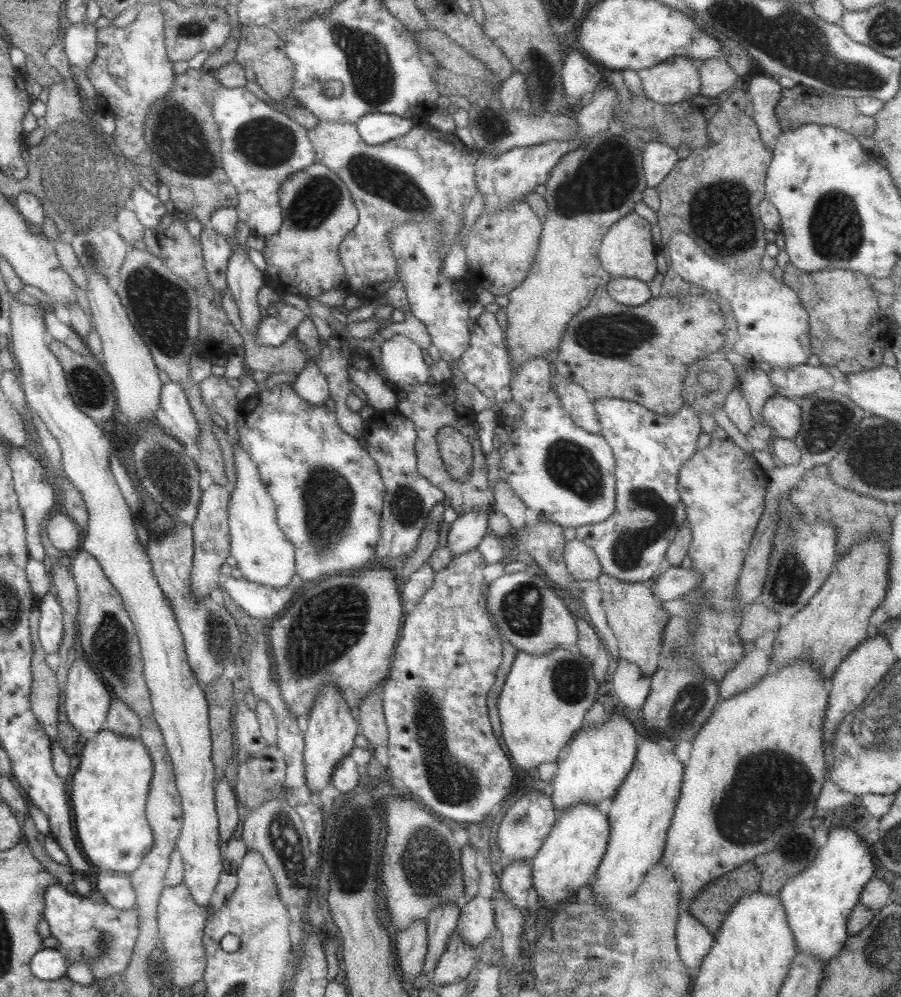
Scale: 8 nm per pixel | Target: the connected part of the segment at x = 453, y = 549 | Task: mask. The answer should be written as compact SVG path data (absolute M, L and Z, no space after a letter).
M473 509L463 513L448 528L446 545L453 556L477 548L483 535L488 532L488 511Z

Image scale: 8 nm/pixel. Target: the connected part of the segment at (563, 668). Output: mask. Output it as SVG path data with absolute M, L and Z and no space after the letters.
M577 646L572 649L553 647L535 656L517 651L504 686L499 693L497 709L500 718L501 738L511 760L523 770L531 770L541 762L553 762L562 754L568 743L581 729L583 716L596 701L600 687L595 681L591 661L579 653Z

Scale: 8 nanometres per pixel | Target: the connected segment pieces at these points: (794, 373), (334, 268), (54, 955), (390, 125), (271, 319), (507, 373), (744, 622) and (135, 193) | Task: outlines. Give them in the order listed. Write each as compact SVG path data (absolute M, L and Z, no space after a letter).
M799 366L795 368L771 368L767 377L775 387L775 395L796 400L817 389L831 388L833 376L823 366Z
M314 162L307 168L301 169L300 171L290 174L281 183L281 187L278 191L278 204L280 205L282 213L281 227L279 228L279 230L277 230L276 234L262 238L264 241L264 248L263 250L261 250L261 252L263 253L263 257L267 265L265 271L262 272L262 274L264 275L264 284L274 288L277 292L281 294L295 294L295 296L300 296L303 298L309 296L315 298L316 296L325 292L326 290L337 290L342 287L347 288L345 280L346 275L342 263L339 259L338 248L341 244L342 239L356 226L356 223L358 222L358 211L356 210L356 207L353 205L350 193L347 191L345 184L341 182L341 179L333 171L330 171L326 166Z
M39 948L30 961L30 971L39 980L57 980L66 974L67 962L57 948Z
M370 112L361 116L355 125L360 139L365 144L378 145L406 135L414 124L406 116L401 118L394 114Z
M278 304L276 309L275 315L267 315L259 320L256 328L258 345L281 345L305 319L301 310L289 304Z
M483 311L475 319L473 330L470 334L469 347L456 360L457 368L464 379L477 387L493 404L505 402L510 396L510 380L513 370L511 368L511 357L505 349L504 334L497 325L495 316L491 312Z
M757 601L742 609L741 621L737 635L746 645L751 644L757 637L762 637L773 629L778 629L779 615L774 610Z
M138 182L131 193L129 206L145 229L155 229L165 215L164 204L152 196L152 193L140 187Z

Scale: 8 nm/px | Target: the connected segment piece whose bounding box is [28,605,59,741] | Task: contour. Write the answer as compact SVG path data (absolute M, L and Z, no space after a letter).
M33 606L29 613L28 627L33 647L33 658L30 664L32 677L30 691L30 708L39 722L44 734L55 741L57 739L57 716L59 716L57 704L59 690L56 682L56 674L45 664L46 652L38 639L39 609Z

